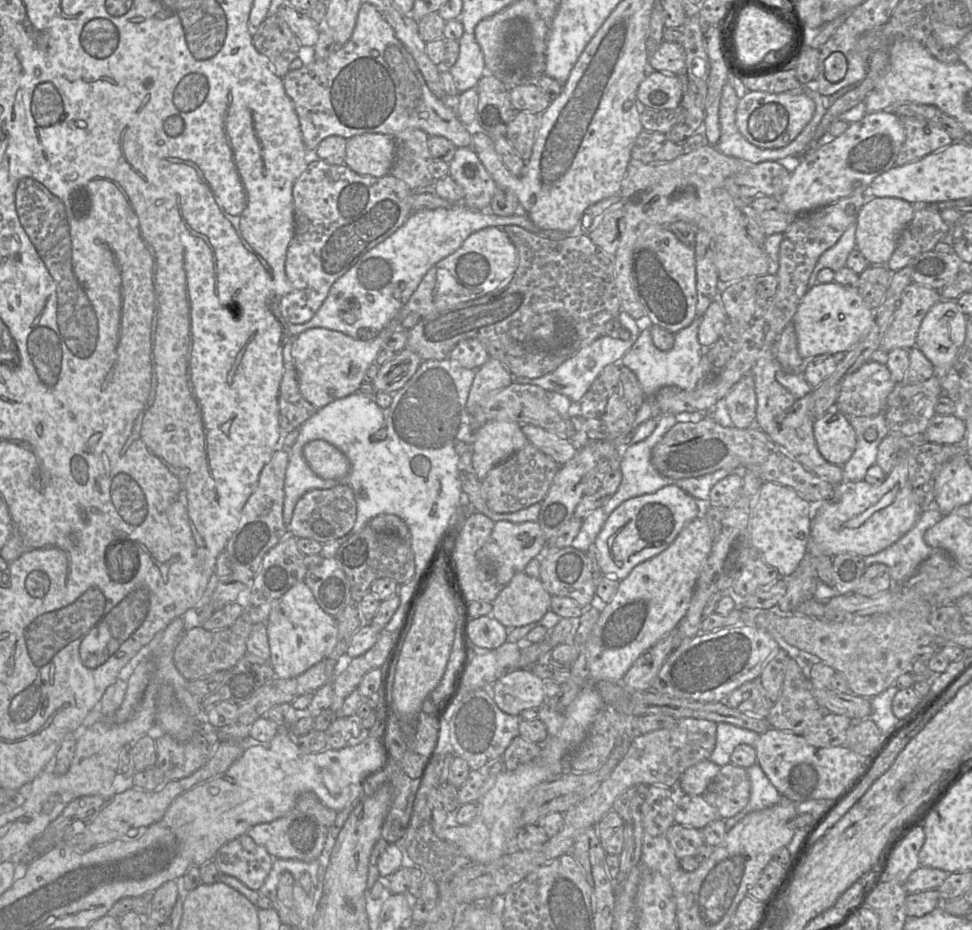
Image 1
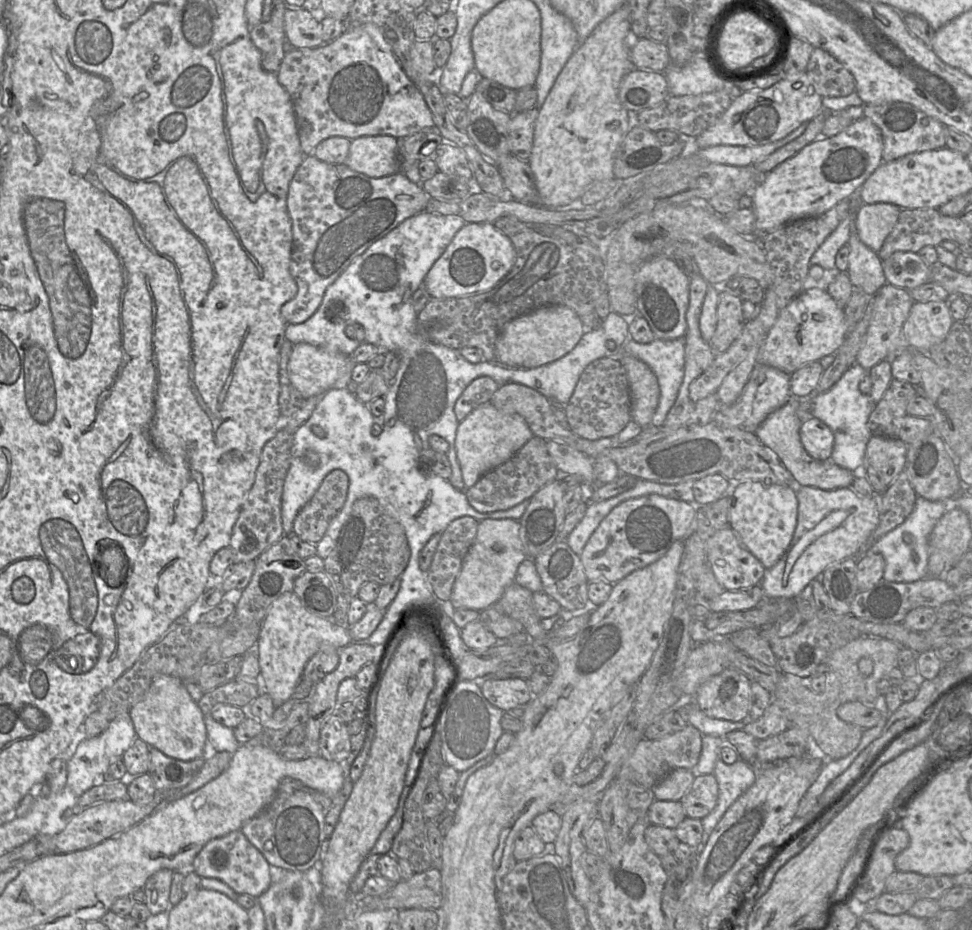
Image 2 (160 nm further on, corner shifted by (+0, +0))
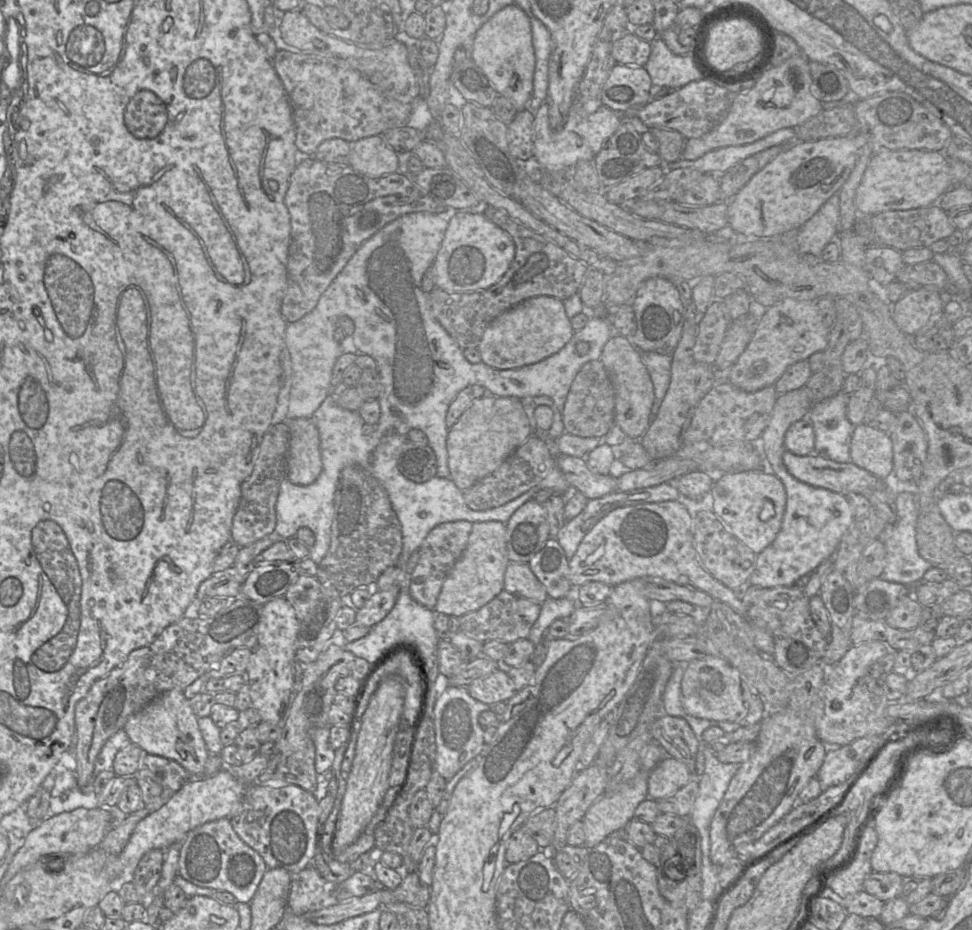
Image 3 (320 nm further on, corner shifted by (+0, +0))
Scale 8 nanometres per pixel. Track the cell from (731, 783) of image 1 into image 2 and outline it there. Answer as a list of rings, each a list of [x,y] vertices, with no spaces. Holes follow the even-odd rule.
[[[696,774],[687,793],[680,799],[689,818],[702,819],[716,806],[718,783],[713,774]]]

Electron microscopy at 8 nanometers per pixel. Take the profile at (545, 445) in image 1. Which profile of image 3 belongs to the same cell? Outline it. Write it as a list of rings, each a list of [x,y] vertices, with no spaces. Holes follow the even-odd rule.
[[[560,454],[556,462],[572,490],[581,492],[588,500],[618,491],[616,478],[591,471],[583,457]]]

